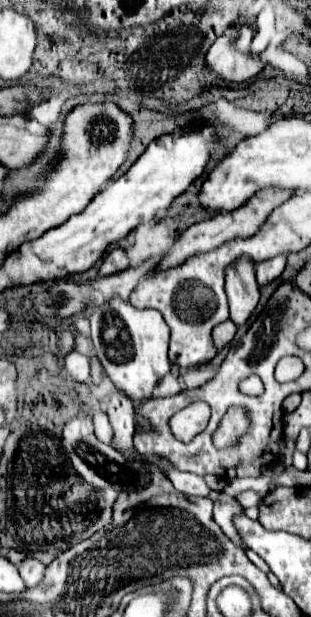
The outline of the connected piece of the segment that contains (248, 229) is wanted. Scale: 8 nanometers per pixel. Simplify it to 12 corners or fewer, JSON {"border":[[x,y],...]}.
{"border":[[263,189],[229,213],[191,225],[159,269],[229,239],[253,237],[277,205],[293,197]]}

